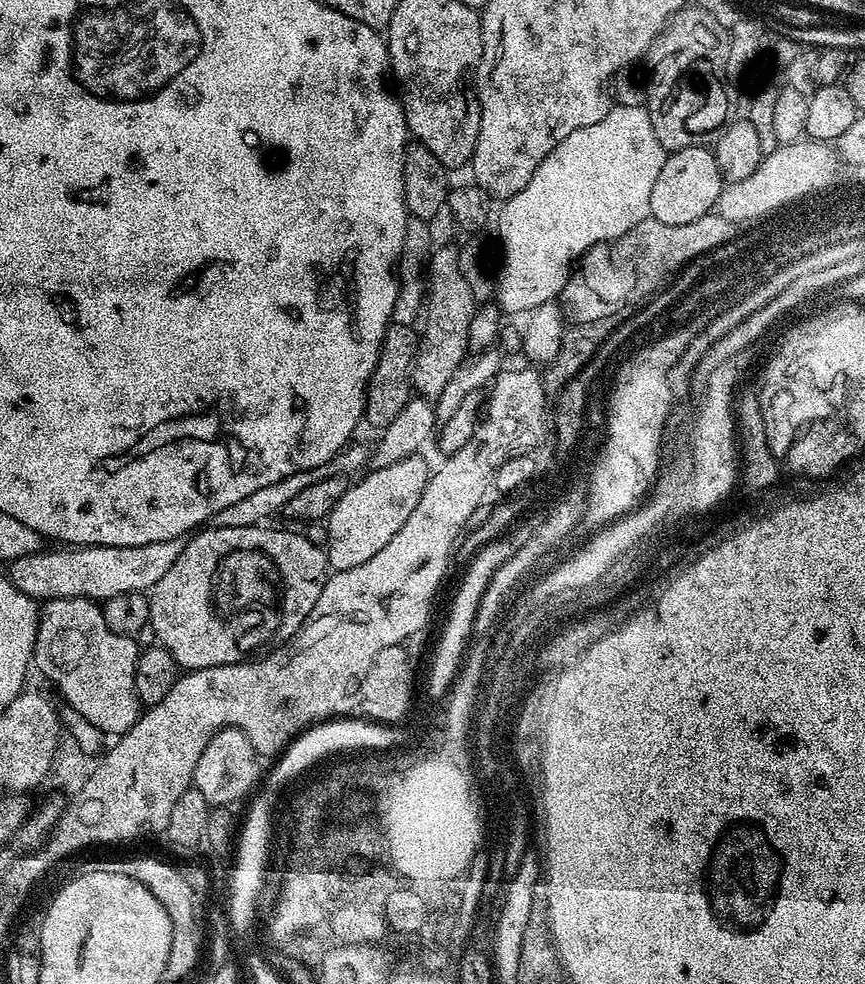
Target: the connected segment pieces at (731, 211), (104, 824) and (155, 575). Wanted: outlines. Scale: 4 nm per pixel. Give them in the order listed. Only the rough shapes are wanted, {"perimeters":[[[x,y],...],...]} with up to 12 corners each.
{"perimeters":[[[782,144],[742,182],[725,184],[727,220],[769,213],[798,190],[820,188],[835,147]],[[504,370],[402,530],[261,660],[177,675],[95,761],[21,880],[163,833],[210,738],[275,757],[427,626],[452,543],[539,443]],[[185,541],[56,546],[11,561],[37,602],[148,594]]]}

